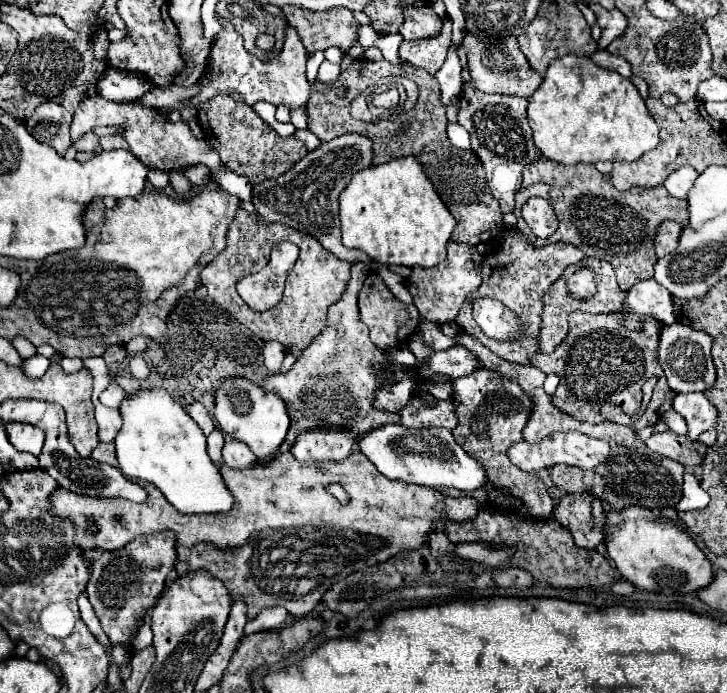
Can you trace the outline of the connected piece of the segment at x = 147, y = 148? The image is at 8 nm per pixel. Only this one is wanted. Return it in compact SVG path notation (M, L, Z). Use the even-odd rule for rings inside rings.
M101 94L91 96L85 100L73 114L71 122L71 140L79 140L85 132L93 130L95 126L115 126L115 128L125 128L123 138L129 144L129 150L149 168L163 170L163 172L173 172L173 170L185 170L193 164L205 164L215 178L219 180L219 186L227 190L229 194L237 196L243 202L251 200L251 182L243 176L237 176L233 172L227 172L219 160L219 154L209 148L205 140L197 140L191 136L191 130L185 122L171 122L167 116L161 116L159 110L143 106L141 102L111 102L105 100Z

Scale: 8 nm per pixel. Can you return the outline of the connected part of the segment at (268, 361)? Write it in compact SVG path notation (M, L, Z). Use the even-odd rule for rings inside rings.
M265 342L263 344L263 362L265 362L269 374L279 372L283 358L285 358L285 348L279 342Z

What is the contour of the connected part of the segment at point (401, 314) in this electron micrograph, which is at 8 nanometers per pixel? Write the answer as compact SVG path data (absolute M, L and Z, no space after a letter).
M371 272L361 288L359 294L359 310L361 310L361 320L367 324L371 332L371 340L377 348L387 348L387 346L405 346L409 338L417 332L419 328L419 312L413 304L405 304L393 296L393 292L387 288L387 284Z

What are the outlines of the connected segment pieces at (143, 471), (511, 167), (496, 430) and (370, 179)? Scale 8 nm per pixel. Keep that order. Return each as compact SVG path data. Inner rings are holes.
M141 388L125 396L119 414L123 426L115 436L115 454L127 478L155 484L183 514L217 514L233 506L231 492L205 452L205 434L165 388Z
M479 90L461 96L459 124L471 134L471 148L481 160L491 194L501 206L501 212L513 212L513 196L521 186L521 174L525 164L535 162L541 152L537 152L527 124L527 98L507 96L507 94L483 94Z
M479 368L477 372L471 372L469 376L461 376L453 380L453 404L457 412L457 428L453 430L455 442L479 464L483 464L487 478L505 490L511 490L515 496L523 498L525 506L531 510L533 518L547 520L553 512L553 498L547 492L547 486L543 480L535 474L523 472L507 456L507 448L513 442L521 442L521 430L529 418L531 412L531 398L507 378L499 376L497 372Z
M413 154L389 160L379 166L369 166L367 170L357 172L349 182L349 186L339 196L339 218L341 218L343 244L347 248L359 248L369 258L387 266L401 264L401 266L421 266L421 268L431 268L445 260L447 254L445 246L457 224L455 216L439 198L423 164Z

